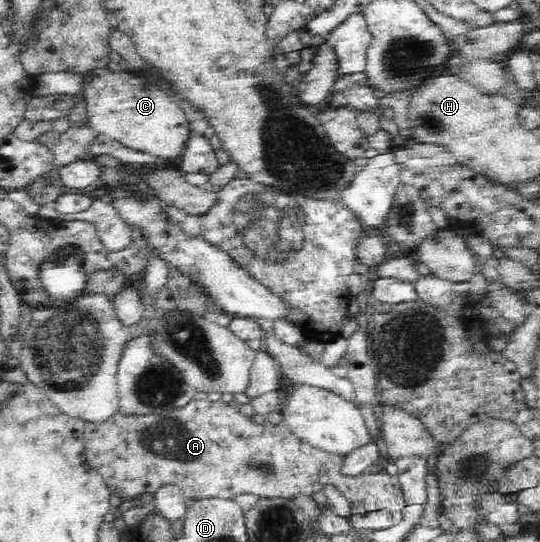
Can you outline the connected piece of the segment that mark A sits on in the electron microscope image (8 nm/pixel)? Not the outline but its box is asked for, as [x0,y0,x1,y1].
[83,399,403,512]

